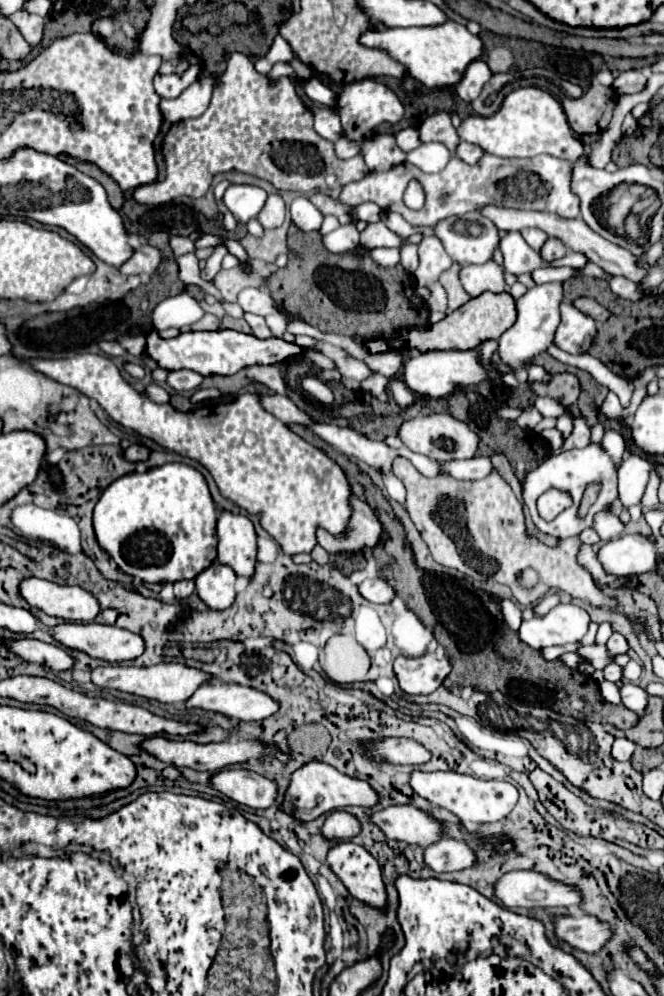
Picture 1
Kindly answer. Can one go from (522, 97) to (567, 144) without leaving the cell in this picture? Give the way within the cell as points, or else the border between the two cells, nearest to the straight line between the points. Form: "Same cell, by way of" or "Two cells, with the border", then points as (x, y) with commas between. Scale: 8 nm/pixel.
Same cell, by way of (540, 118)

